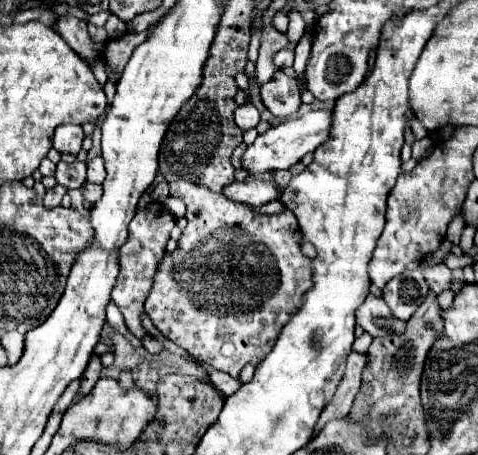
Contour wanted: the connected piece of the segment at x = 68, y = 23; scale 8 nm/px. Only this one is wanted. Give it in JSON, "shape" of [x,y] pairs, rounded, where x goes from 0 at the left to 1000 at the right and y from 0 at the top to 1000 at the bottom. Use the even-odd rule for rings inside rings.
{"shape":[[[119,40],[115,48],[115,66],[132,79],[132,88],[140,88],[140,97],[169,114],[174,127],[182,127],[182,136],[195,141],[199,132],[199,110],[195,110],[195,92],[186,88],[182,75],[182,53],[165,40]]]}

